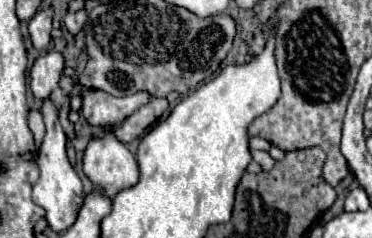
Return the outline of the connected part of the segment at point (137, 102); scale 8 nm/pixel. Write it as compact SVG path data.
M84 90L81 112L92 126L118 126L134 110L148 104L150 98L144 90L124 98L116 98L104 90Z

